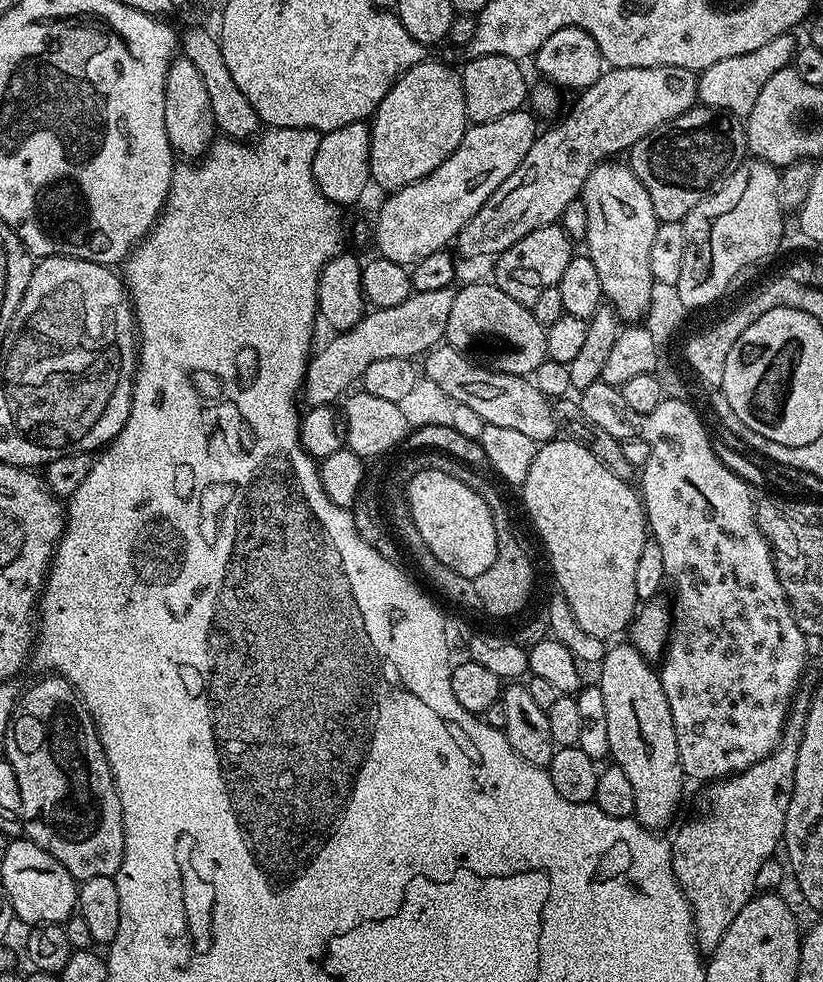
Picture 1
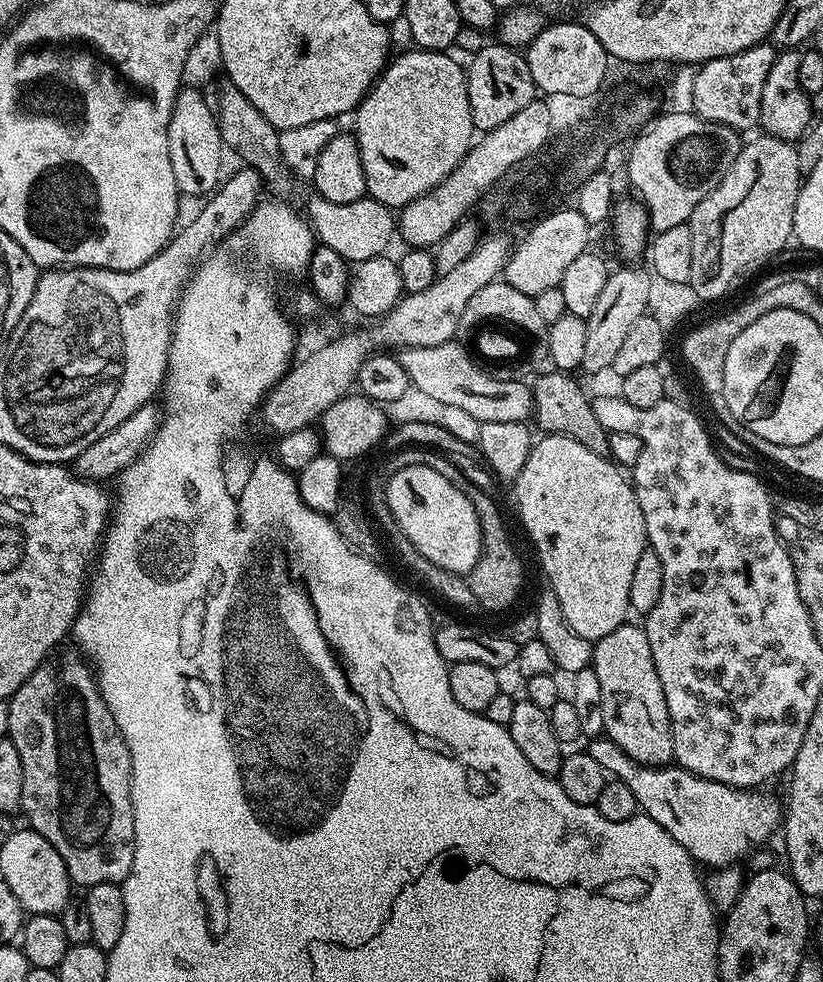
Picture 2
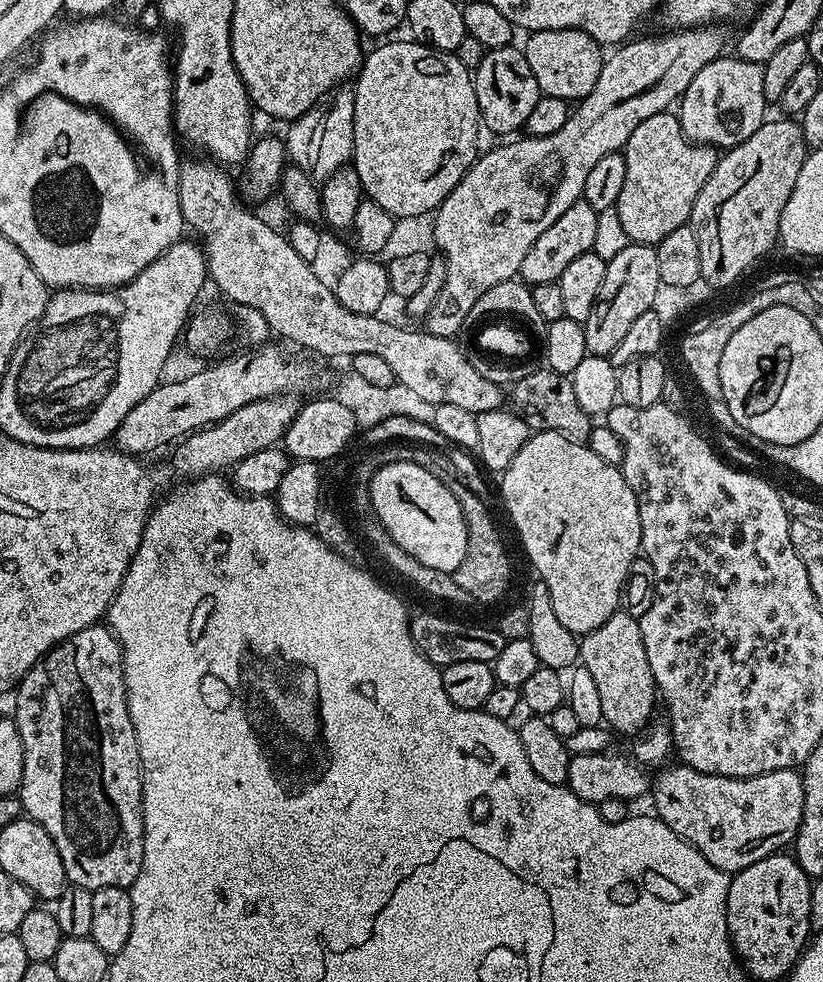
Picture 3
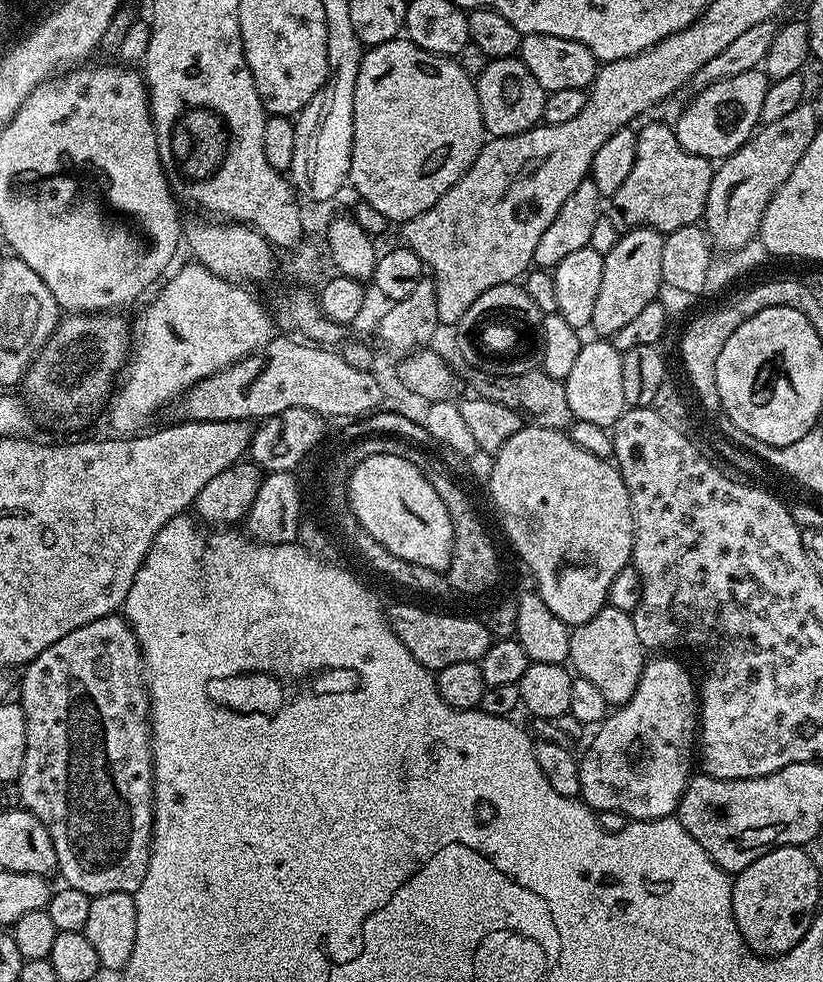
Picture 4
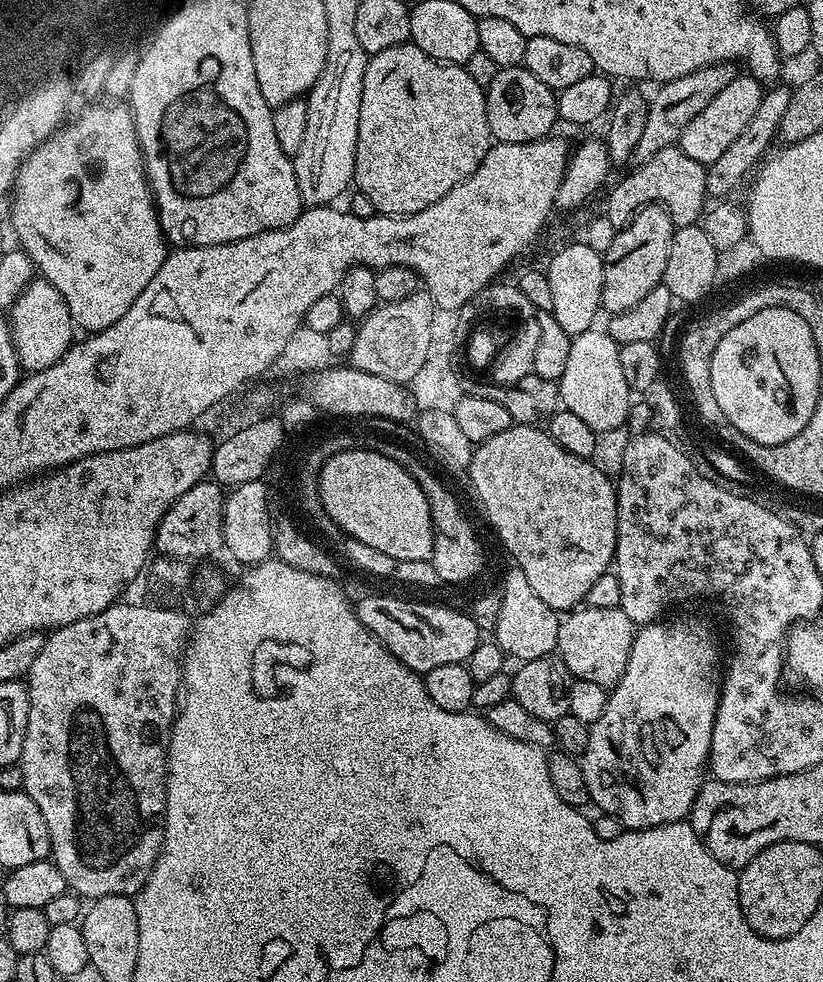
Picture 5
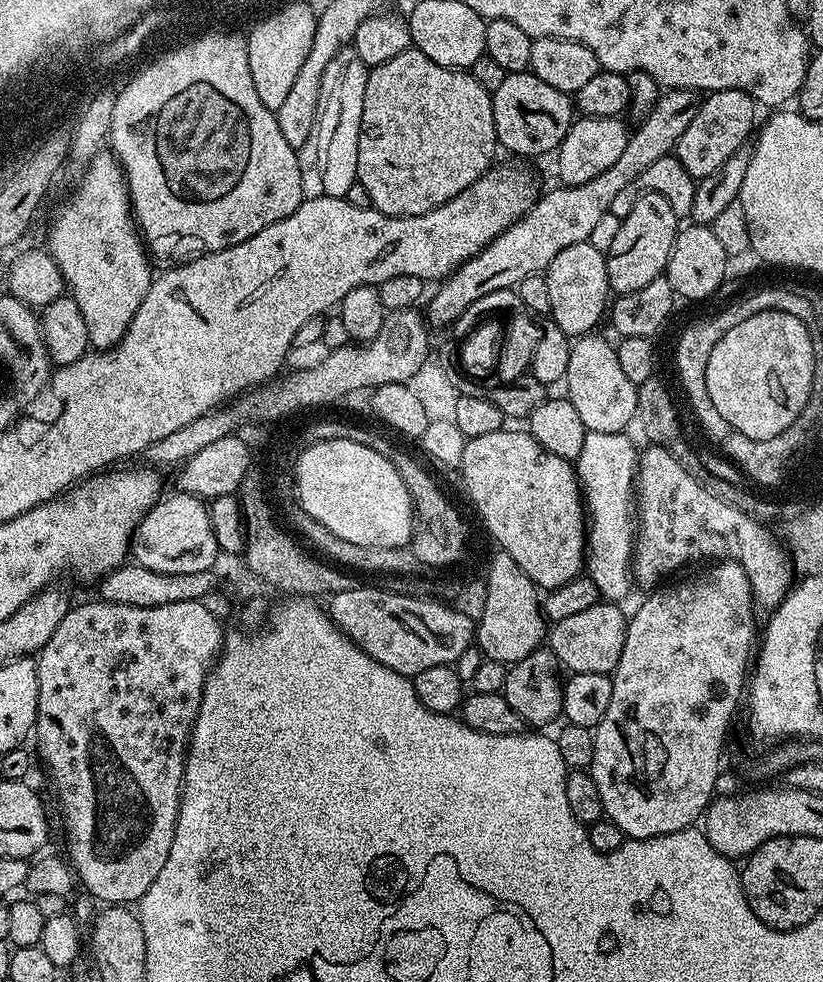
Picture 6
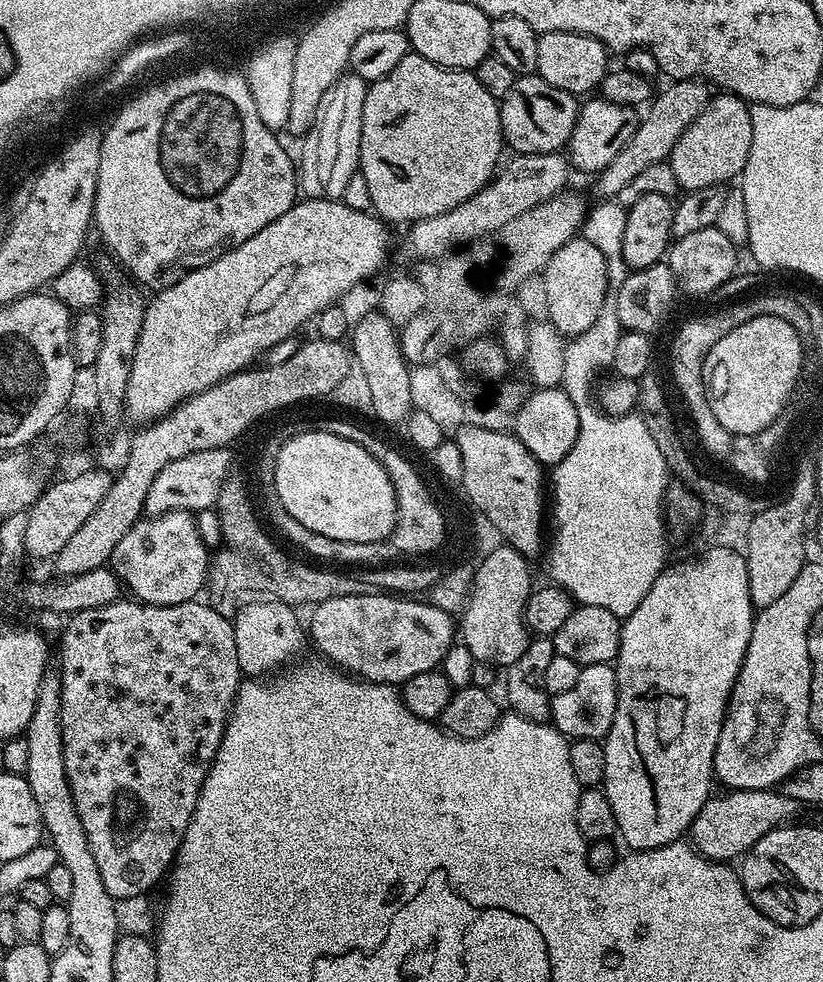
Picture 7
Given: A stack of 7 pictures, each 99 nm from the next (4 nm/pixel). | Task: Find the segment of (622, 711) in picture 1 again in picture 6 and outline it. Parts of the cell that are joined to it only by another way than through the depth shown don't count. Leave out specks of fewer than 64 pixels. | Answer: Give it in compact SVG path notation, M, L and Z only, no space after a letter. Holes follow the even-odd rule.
M601 602L582 610L571 618L562 618L551 625L546 636L547 647L552 649L557 661L568 667L569 673L611 674L616 671L618 658L622 658L622 646L626 642L629 617L624 616L616 602Z

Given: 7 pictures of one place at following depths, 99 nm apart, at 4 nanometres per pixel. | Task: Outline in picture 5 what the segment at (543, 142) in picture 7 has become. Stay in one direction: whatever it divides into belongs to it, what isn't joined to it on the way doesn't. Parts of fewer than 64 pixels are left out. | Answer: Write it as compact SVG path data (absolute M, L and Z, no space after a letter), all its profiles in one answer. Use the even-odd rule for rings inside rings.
M523 66L499 69L484 94L486 118L493 141L513 144L545 139L551 133L548 131L558 124L556 97L557 93L548 88L546 82L538 82L538 78Z

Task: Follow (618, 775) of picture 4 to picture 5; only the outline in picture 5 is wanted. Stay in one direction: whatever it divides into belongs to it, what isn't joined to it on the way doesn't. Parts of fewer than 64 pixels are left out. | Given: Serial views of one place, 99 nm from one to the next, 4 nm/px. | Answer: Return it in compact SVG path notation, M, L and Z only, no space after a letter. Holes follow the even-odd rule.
M645 624L637 631L632 649L630 650L630 662L626 666L626 674L617 682L616 687L608 693L606 710L602 710L602 718L590 725L590 742L586 746L583 757L580 760L580 769L584 775L584 788L588 792L589 801L600 807L599 811L606 816L613 816L624 823L625 829L653 828L670 822L684 820L692 810L699 790L706 781L706 769L708 768L708 755L710 754L710 742L714 734L714 720L720 701L720 689L722 687L722 656L712 641L712 636L700 624Z

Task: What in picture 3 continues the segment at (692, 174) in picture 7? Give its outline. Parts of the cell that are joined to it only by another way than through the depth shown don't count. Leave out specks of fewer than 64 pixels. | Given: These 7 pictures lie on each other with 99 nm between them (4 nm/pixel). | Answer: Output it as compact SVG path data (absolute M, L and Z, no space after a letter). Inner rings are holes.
M721 54L714 62L702 66L678 101L680 125L686 138L696 144L710 144L717 150L727 150L746 142L766 119L762 90L764 65L741 60L736 54L728 55Z

